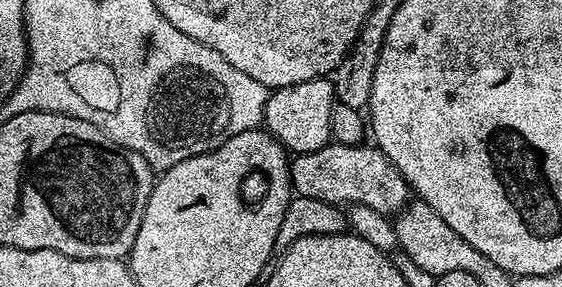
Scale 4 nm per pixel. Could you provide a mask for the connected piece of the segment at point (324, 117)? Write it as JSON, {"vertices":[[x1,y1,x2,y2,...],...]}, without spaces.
{"vertices":[[328,77,303,80,303,84,281,86,270,93,265,105,263,126,286,151,294,155,315,152,330,145,334,105,333,84]]}

